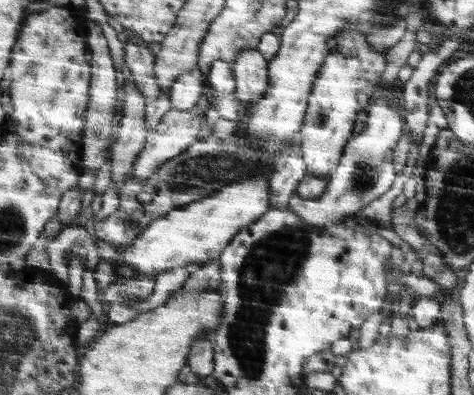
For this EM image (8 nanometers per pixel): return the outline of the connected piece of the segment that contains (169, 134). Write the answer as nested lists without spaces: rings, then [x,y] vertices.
[[[200,101],[194,107],[187,110],[177,110],[171,107],[170,111],[164,114],[159,125],[147,134],[144,149],[136,157],[132,170],[135,179],[146,181],[163,164],[167,164],[169,160],[180,156],[188,147],[192,146],[196,141],[200,141],[200,138],[210,132],[212,121],[203,109],[204,106],[202,106],[202,101]]]

